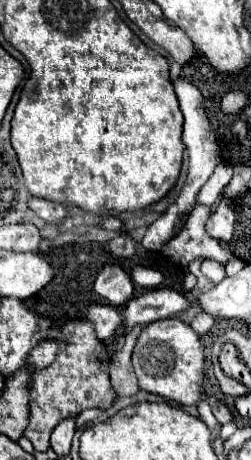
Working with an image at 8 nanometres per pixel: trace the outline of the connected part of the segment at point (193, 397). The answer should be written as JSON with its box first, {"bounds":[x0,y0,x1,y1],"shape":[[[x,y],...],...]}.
{"bounds":[132,319,204,405],"shape":[[[160,319],[148,323],[134,347],[132,365],[140,389],[158,393],[180,405],[198,405],[204,397],[204,349],[198,333],[180,319]]]}

